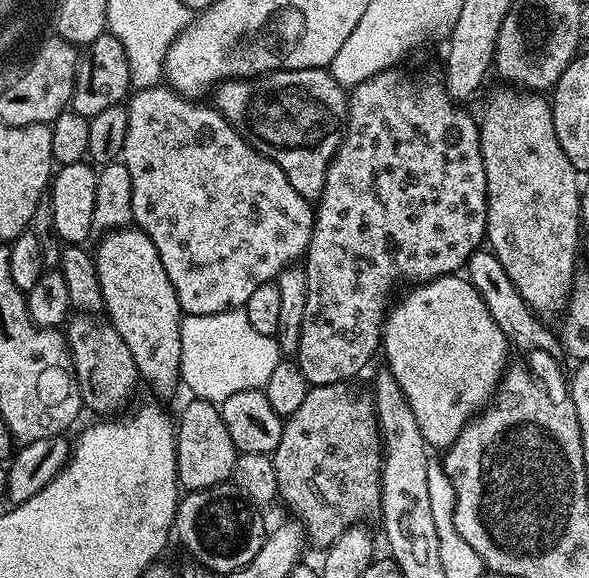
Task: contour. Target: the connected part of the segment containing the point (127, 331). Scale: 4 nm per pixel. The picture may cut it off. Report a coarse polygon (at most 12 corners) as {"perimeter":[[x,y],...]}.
{"perimeter":[[103,234],[103,312],[158,396],[180,380],[182,310],[158,247]]}

